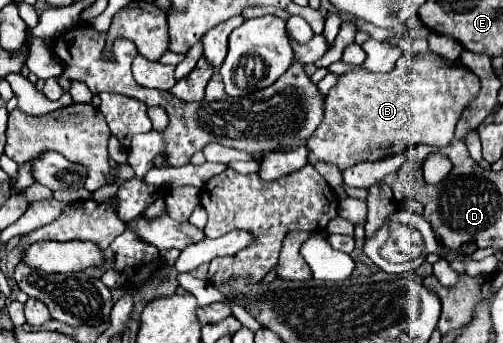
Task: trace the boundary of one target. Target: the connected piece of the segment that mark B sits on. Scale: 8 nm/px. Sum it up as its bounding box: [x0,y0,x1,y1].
[306,52,480,199]

